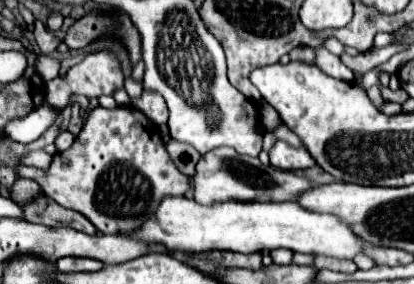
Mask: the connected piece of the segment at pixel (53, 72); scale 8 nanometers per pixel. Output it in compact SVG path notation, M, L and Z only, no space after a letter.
M39 54L37 60L35 60L35 72L43 78L43 80L51 80L57 76L59 72L59 60L51 58L51 56L45 56L45 54Z

